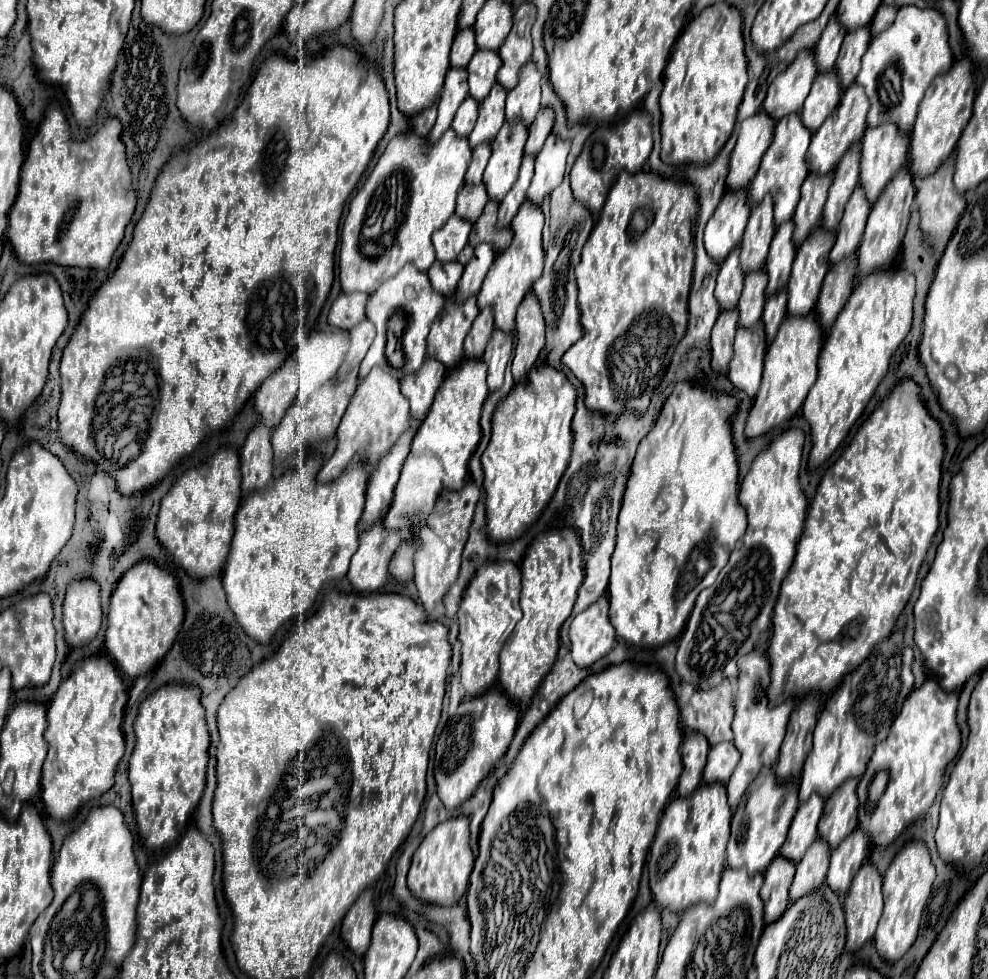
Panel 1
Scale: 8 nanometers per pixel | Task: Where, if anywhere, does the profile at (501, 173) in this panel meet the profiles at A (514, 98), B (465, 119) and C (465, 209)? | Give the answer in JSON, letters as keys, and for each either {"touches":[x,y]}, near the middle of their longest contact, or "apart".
{"A":{"touches":[517,120]},"B":"apart","C":{"touches":[486,191]}}

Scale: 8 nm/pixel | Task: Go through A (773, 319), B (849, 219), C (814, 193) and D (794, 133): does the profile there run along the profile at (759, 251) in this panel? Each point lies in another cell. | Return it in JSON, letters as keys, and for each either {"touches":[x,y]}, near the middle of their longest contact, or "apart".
{"A":"apart","B":"apart","C":"apart","D":{"touches":[773,207]}}

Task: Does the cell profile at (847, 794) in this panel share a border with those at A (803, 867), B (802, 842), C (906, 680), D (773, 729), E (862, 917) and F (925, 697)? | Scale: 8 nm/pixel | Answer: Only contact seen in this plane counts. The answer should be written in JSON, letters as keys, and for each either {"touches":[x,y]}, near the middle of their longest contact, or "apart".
{"A":{"touches":[825,842]},"B":{"touches":[820,818]},"C":{"touches":[840,786]},"D":"apart","E":"apart","F":{"touches":[857,803]}}

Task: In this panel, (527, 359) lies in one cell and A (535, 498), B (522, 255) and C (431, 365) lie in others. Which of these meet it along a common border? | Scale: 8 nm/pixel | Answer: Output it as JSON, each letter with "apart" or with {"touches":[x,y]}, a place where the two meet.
{"A":{"touches":[526,376]},"B":{"touches":[517,311]},"C":"apart"}

